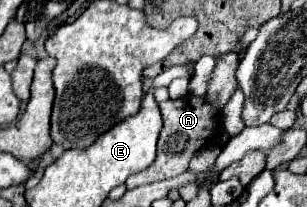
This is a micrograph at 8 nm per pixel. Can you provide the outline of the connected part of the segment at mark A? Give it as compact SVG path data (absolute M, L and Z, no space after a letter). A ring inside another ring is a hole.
M186 95L184 99L176 99L176 101L168 99L168 101L160 103L160 111L162 111L164 127L162 127L160 139L158 139L158 155L156 155L154 163L148 169L144 169L136 175L130 175L126 179L128 189L134 189L134 187L140 187L144 183L154 183L154 181L162 181L162 179L184 173L188 169L190 159L196 155L196 151L202 149L204 143L210 139L210 135L218 133L218 127L220 127L218 125L220 117L212 109L208 97Z

